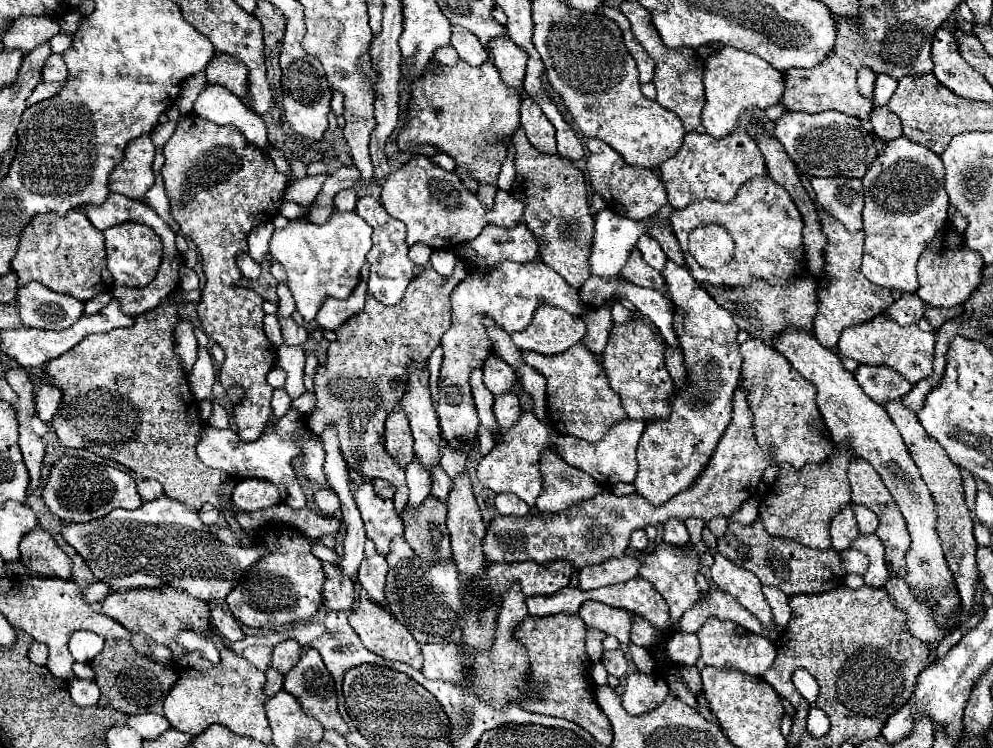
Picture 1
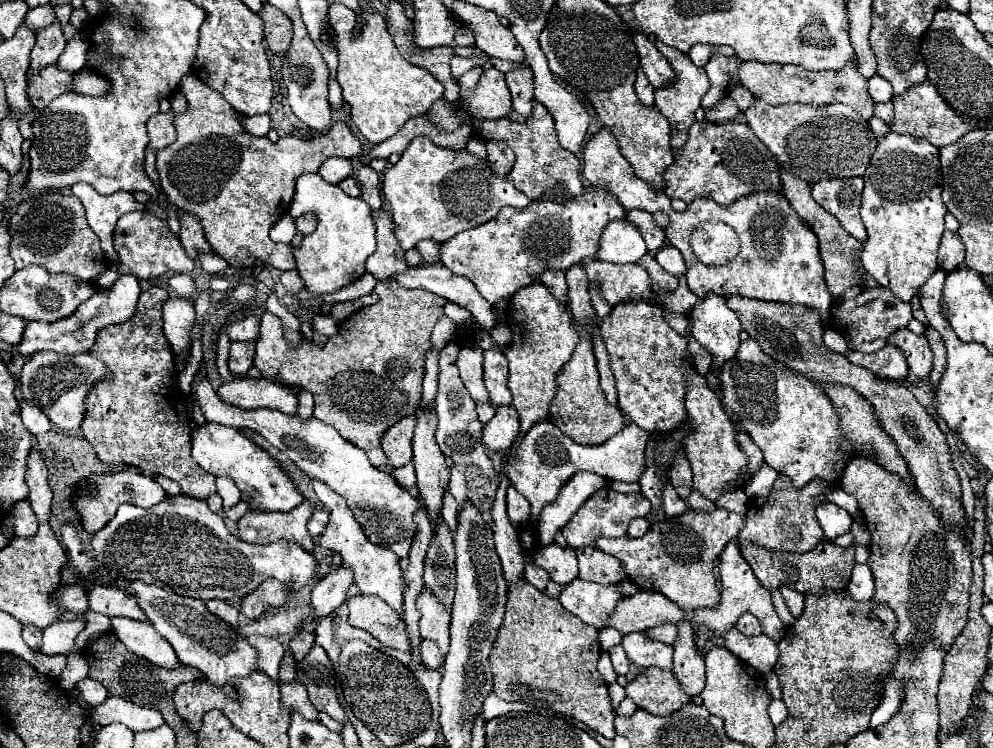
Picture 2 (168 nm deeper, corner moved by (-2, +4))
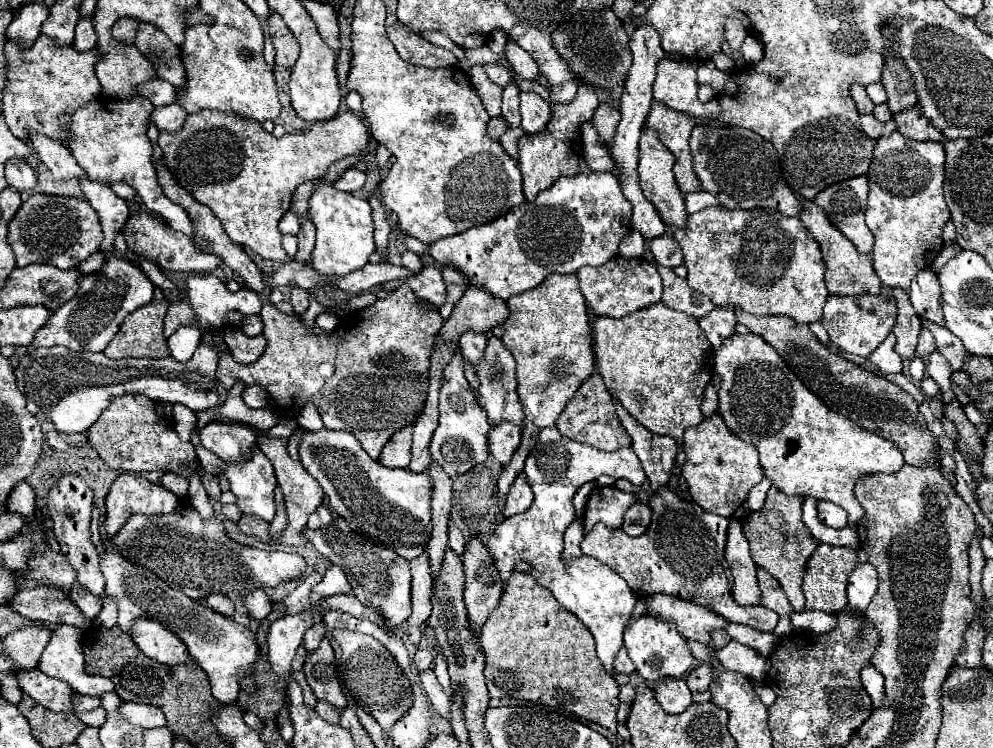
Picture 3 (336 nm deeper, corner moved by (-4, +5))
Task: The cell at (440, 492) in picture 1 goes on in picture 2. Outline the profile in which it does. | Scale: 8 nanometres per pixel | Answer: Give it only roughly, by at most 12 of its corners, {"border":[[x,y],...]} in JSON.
{"border":[[449,495],[443,497],[441,517],[451,531],[457,527],[457,503]]}

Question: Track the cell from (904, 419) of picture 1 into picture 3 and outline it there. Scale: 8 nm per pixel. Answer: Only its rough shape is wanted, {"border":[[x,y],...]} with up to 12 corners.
{"border":[[753,316],[831,410],[941,468],[939,442],[903,388],[831,352],[809,324]]}

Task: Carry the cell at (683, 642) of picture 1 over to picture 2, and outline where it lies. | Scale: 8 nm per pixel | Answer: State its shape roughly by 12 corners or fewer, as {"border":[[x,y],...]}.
{"border":[[625,635],[621,645],[631,663],[673,669],[673,647],[647,637]]}

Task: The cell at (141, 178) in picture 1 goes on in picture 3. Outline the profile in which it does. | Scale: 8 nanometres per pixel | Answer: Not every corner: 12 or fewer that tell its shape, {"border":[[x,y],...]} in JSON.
{"border":[[177,102],[155,108],[151,120],[159,132],[177,132],[185,110]]}

